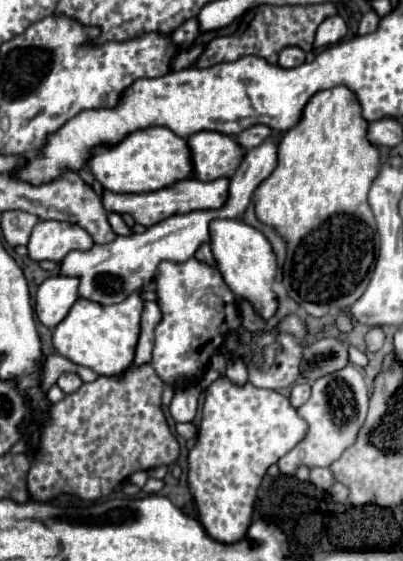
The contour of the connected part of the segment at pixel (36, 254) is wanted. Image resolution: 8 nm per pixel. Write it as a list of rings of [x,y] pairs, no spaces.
[[[39,221],[33,227],[31,239],[27,243],[29,257],[33,261],[61,261],[69,251],[85,251],[93,247],[91,235],[75,223],[61,221]]]

